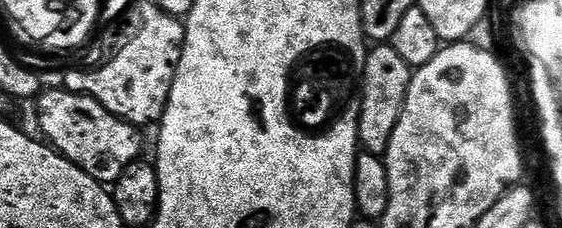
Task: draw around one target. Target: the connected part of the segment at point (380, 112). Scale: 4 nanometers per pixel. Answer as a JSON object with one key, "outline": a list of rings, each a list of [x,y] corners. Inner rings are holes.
{"outline":[[[389,44],[375,45],[367,53],[362,73],[362,111],[358,117],[358,141],[365,153],[385,155],[392,132],[402,115],[411,73],[412,67],[404,64]]]}

